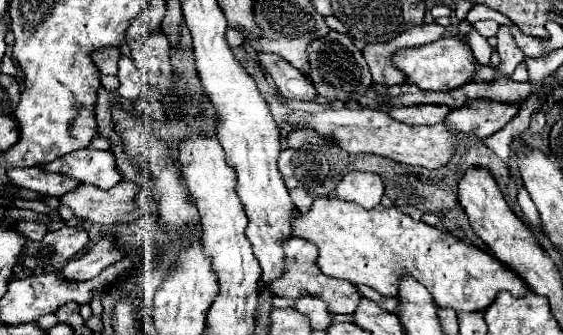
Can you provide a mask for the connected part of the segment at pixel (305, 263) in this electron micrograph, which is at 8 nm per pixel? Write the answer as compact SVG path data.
M289 237L289 239L281 241L281 247L285 253L285 271L281 277L267 283L267 287L275 295L289 297L289 299L299 299L299 297L311 295L311 297L319 297L321 301L325 301L327 309L333 313L353 313L353 309L361 297L357 287L349 281L341 281L341 279L329 277L319 271L319 267L315 265L315 257L317 257L315 245L311 245L307 239L301 239L301 237Z

